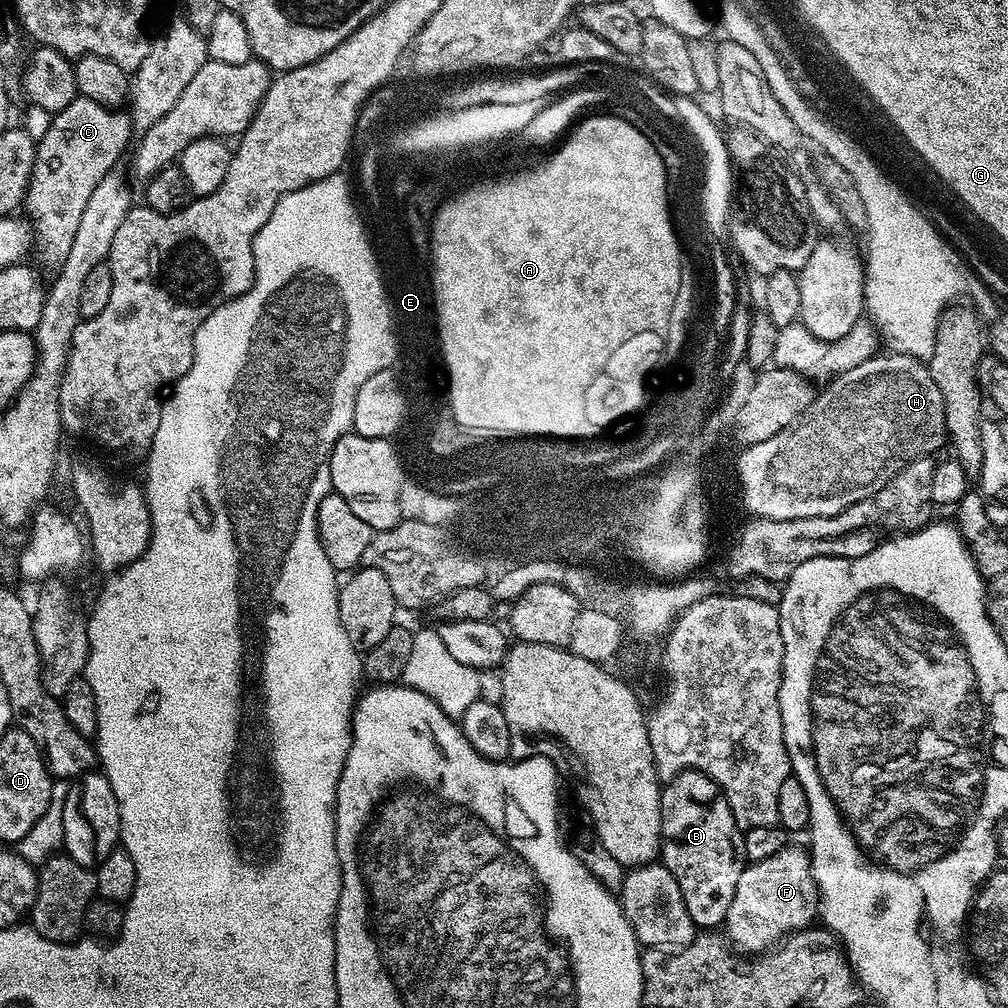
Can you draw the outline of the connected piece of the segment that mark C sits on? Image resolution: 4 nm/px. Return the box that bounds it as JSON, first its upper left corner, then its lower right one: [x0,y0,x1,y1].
[26,95,134,221]

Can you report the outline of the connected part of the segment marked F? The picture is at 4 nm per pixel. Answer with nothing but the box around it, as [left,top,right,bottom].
[722,846,820,954]

